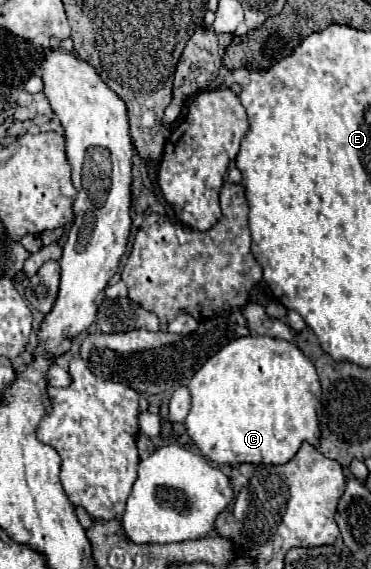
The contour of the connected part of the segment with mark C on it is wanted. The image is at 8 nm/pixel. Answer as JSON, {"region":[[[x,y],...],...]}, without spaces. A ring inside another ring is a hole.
{"region":[[[267,335],[239,337],[207,359],[207,363],[189,381],[189,393],[191,409],[185,417],[185,429],[199,447],[201,455],[217,465],[281,465],[293,459],[303,441],[311,443],[313,447],[319,445],[321,429],[315,411],[319,399],[315,393],[321,393],[321,383],[315,365],[301,353],[295,343]]]}

